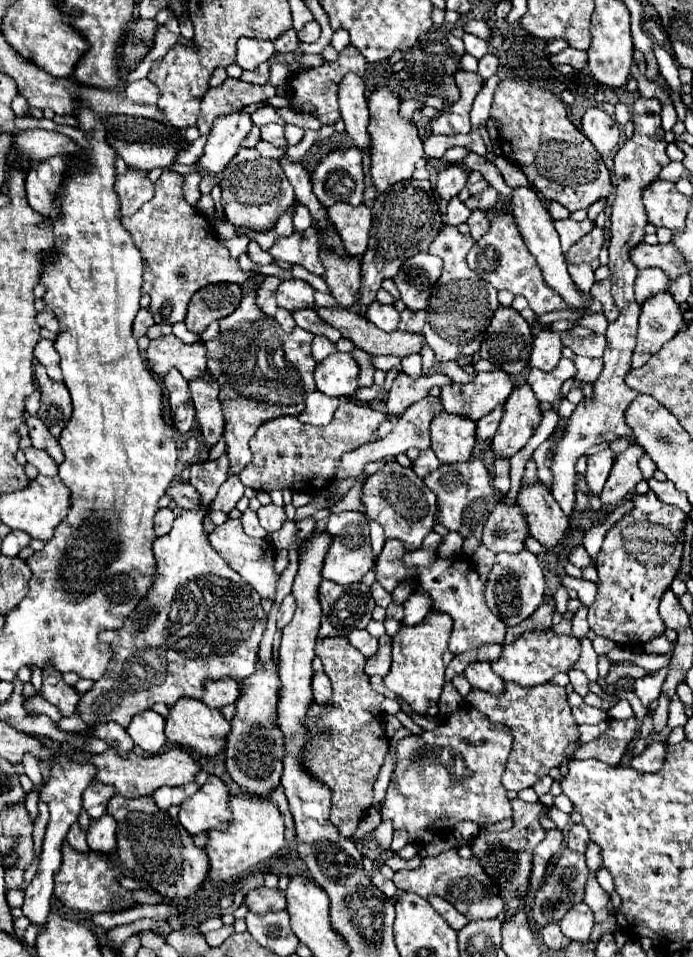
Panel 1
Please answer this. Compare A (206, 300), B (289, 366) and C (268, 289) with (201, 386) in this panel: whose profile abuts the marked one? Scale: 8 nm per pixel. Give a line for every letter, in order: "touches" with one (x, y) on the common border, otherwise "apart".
A: apart
B: touches (219, 400)
C: apart

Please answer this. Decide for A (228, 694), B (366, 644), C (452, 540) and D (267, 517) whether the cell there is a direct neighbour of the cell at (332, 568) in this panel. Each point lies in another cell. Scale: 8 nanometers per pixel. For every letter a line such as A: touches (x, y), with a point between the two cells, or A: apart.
A: apart
B: apart
C: apart
D: apart

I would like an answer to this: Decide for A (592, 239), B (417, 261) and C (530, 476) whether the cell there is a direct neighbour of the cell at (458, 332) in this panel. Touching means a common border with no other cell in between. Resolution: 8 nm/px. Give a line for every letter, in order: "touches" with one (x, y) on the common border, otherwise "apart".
A: apart
B: touches (438, 276)
C: apart

